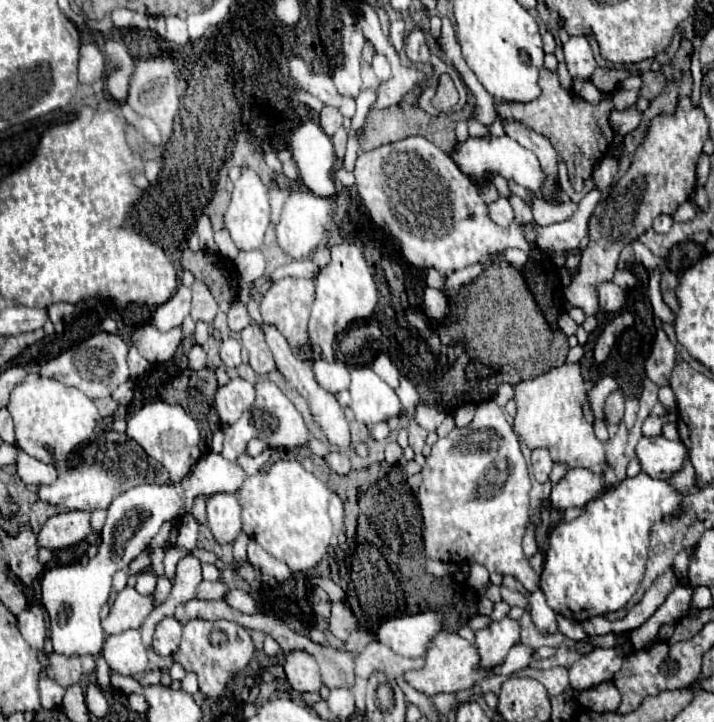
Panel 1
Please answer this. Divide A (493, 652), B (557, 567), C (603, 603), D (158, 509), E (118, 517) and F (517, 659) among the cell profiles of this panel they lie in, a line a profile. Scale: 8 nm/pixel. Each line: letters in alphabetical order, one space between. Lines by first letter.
A
B C
D E
F

